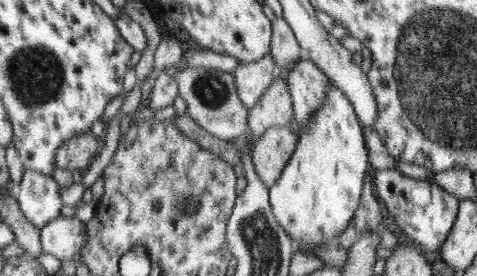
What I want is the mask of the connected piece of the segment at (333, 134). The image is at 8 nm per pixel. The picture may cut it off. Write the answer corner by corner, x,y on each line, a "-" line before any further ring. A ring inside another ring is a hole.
331,82
323,107
311,116
305,128
294,128
299,133
298,147
277,183
270,187
270,203
279,225
296,243
297,251
314,255
319,244
339,241
340,233
359,208
367,170
364,127
357,121
353,102

